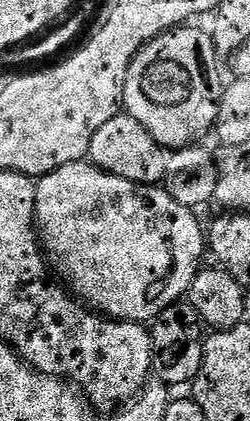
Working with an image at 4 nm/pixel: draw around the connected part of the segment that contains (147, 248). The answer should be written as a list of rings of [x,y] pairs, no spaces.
[[[89,161],[64,165],[52,173],[41,176],[36,183],[34,218],[36,220],[36,230],[40,236],[40,243],[44,248],[44,255],[49,266],[53,268],[56,275],[56,270],[58,270],[59,276],[57,275],[57,278],[79,300],[85,301],[95,312],[112,319],[121,319],[124,323],[149,324],[161,311],[168,309],[170,304],[179,302],[189,292],[192,281],[198,276],[199,270],[203,266],[202,254],[207,254],[208,251],[208,239],[204,234],[204,227],[198,224],[198,219],[194,215],[197,214],[191,208],[180,205],[161,186],[124,181],[124,177],[116,177],[108,174],[107,171],[101,171],[99,167],[95,167]]]

